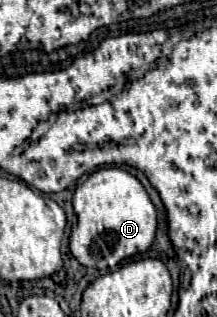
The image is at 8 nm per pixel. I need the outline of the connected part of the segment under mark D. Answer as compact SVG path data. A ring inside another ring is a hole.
M119 167L97 169L85 183L77 185L73 209L77 215L77 229L71 233L69 249L85 267L113 271L123 259L145 253L153 245L157 211L139 179Z

